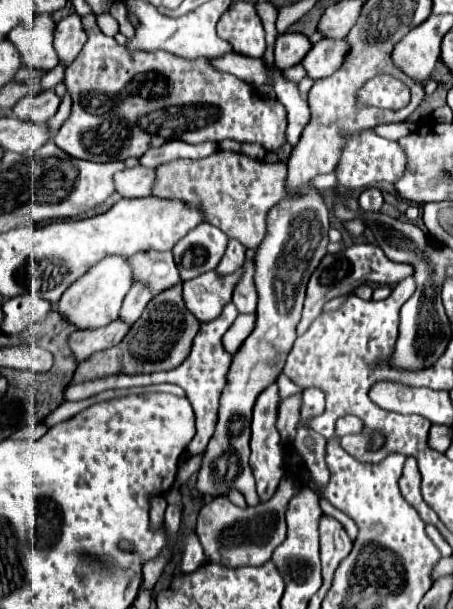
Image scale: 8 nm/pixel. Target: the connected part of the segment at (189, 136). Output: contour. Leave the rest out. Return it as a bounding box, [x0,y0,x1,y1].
[53,16,287,162]

